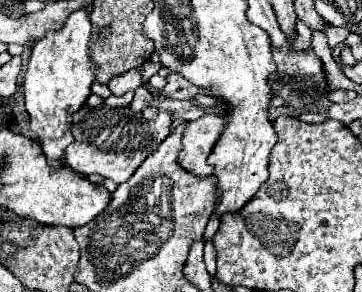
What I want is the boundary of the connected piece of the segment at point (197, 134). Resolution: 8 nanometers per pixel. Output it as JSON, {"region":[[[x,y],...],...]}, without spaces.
{"region":[[[204,114],[204,118],[188,122],[182,136],[178,164],[198,178],[210,176],[214,168],[206,162],[206,158],[216,140],[220,138],[224,126],[226,124],[222,114]]]}

